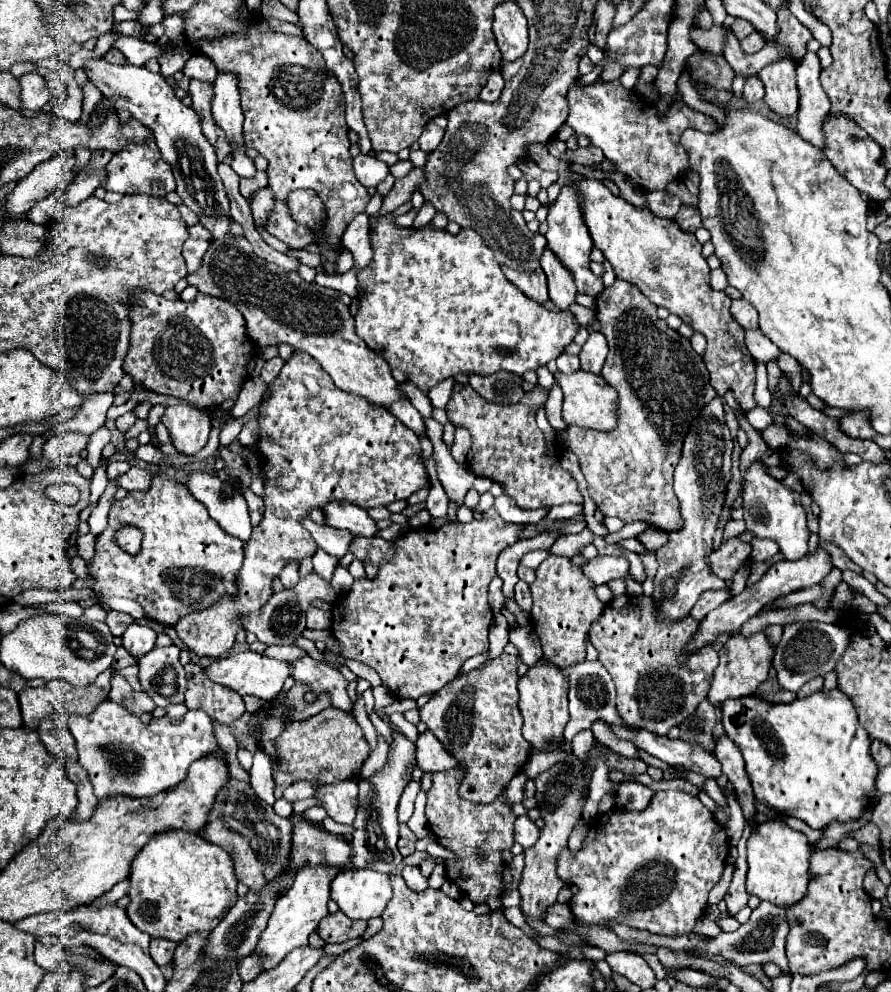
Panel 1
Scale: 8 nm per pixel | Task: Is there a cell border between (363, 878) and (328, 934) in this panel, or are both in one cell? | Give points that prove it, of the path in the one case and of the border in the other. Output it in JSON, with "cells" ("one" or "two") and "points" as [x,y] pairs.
{"cells":"two","points":[[339,910],[342,913],[344,913],[345,916],[348,916],[350,919],[364,920],[366,922]]}

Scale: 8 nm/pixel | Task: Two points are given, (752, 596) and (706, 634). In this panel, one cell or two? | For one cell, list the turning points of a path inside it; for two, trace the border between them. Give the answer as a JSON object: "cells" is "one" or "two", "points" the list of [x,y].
{"cells":"one","points":[[727,617]]}

